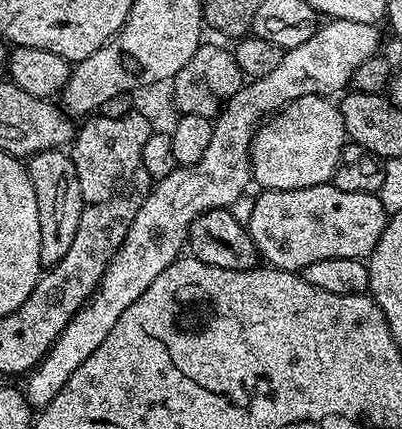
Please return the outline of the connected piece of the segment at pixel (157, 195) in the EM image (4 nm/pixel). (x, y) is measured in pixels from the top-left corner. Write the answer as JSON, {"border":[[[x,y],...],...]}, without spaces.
{"border":[[[328,20],[326,23],[320,24],[319,30],[309,39],[305,39],[305,43],[301,43],[301,47],[286,50],[281,63],[277,63],[274,71],[269,71],[269,75],[264,77],[248,80],[241,87],[241,91],[237,91],[237,95],[233,95],[233,99],[227,101],[219,116],[214,118],[213,139],[209,139],[209,147],[205,151],[205,155],[201,155],[201,159],[197,159],[197,163],[176,167],[172,173],[165,175],[165,179],[152,184],[151,192],[147,194],[145,203],[141,203],[141,211],[137,211],[137,219],[133,219],[133,223],[125,235],[123,246],[113,255],[105,275],[100,279],[99,288],[95,290],[91,300],[82,309],[76,311],[75,317],[67,324],[65,331],[57,338],[55,346],[48,351],[46,357],[31,370],[26,378],[28,381],[27,385],[25,384],[25,392],[32,410],[42,411],[49,404],[53,395],[57,395],[61,391],[61,387],[65,387],[65,383],[69,383],[69,375],[73,375],[73,371],[77,371],[77,367],[81,367],[81,363],[85,363],[85,359],[89,359],[89,355],[93,355],[93,351],[97,351],[97,347],[101,347],[101,343],[105,343],[105,335],[109,335],[109,331],[113,331],[113,323],[117,323],[117,319],[121,319],[121,311],[125,311],[125,307],[129,307],[129,303],[137,300],[145,291],[145,287],[149,287],[149,283],[153,283],[153,279],[157,279],[157,275],[161,275],[161,271],[165,271],[165,267],[169,267],[180,257],[188,244],[187,233],[190,231],[192,223],[210,209],[225,209],[234,206],[236,199],[248,192],[247,184],[250,186],[253,181],[251,141],[255,137],[255,132],[259,130],[259,126],[267,120],[268,116],[278,113],[289,103],[293,103],[305,95],[331,97],[336,95],[335,93],[342,94],[351,84],[353,71],[357,71],[357,67],[361,67],[361,63],[365,63],[365,59],[376,56],[380,52],[379,31],[381,31],[379,25]]]}

